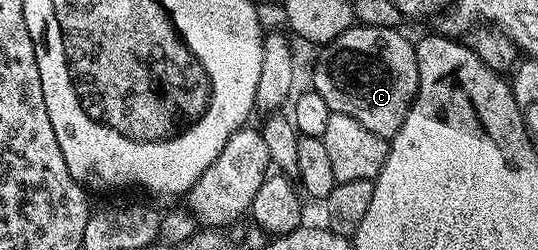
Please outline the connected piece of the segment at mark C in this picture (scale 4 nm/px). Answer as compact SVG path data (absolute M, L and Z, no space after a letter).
M354 23L350 28L344 30L338 38L334 38L321 46L322 54L319 55L318 62L314 65L314 81L312 81L313 89L321 95L324 103L328 103L331 113L352 115L352 119L356 119L356 123L360 123L360 127L368 127L368 131L372 131L372 135L380 135L387 139L394 137L396 131L400 131L400 127L410 110L410 105L414 102L414 96L418 94L418 54L412 51L412 41L410 45L409 39L400 32L397 28L385 29L384 27Z

